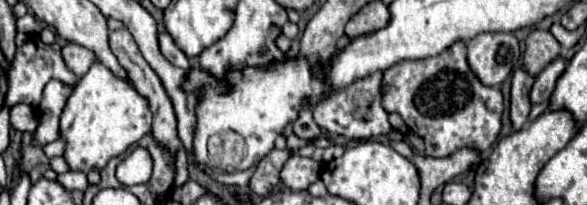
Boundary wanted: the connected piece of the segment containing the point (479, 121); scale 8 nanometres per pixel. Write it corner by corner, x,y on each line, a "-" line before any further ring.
456,42
446,48
438,56
422,58
422,60
402,60
384,72
384,108
388,112
398,112
408,128
418,134
426,144
426,156
444,158
454,154
458,148
470,146
476,150
488,150
500,136
502,130
502,112
504,112
504,96
498,88
484,86
478,82
474,70
466,62
466,44

